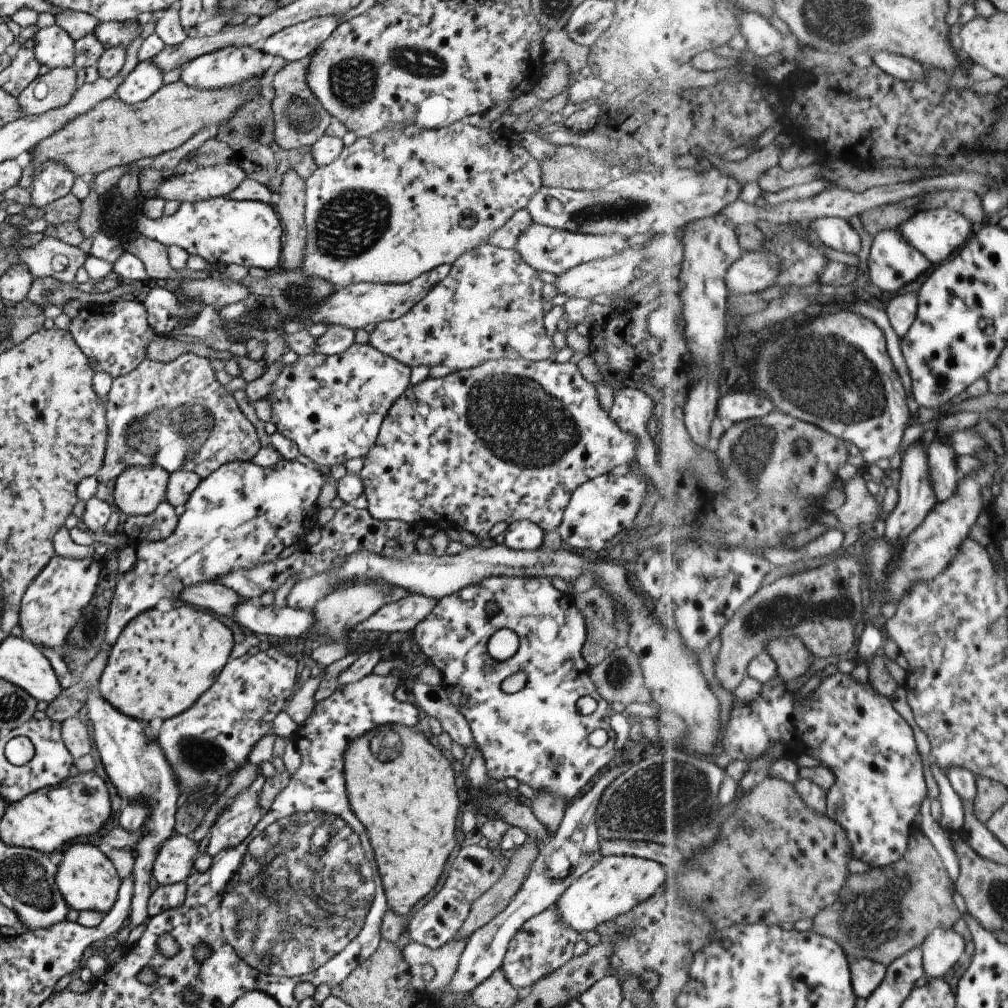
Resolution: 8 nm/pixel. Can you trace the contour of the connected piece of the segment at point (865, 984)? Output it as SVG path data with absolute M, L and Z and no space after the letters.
M870 958L851 960L851 969L856 995L866 1001L879 988L888 973L888 967Z

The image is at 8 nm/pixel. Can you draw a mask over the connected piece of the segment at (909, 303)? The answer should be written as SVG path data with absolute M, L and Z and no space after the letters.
M918 293L901 294L901 296L894 296L890 300L885 311L892 328L900 339L908 334L909 329L916 322L919 310L920 297Z

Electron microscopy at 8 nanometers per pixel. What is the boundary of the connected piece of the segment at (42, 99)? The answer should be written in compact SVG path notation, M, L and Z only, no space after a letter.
M73 67L49 69L44 75L35 77L16 98L24 117L39 116L51 109L65 106L75 87Z

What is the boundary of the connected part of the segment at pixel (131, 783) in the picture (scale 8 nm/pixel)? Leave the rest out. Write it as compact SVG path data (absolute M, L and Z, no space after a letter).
M98 682L88 693L85 704L87 705L88 719L91 721L95 748L107 778L126 804L127 801L129 803L138 801L142 803L143 807L146 807L147 811L147 818L140 826L140 833L132 851L134 859L130 874L132 877L132 897L129 916L119 932L116 932L119 940L125 942L127 932L149 920L146 911L146 898L154 887L152 862L160 843L173 834L175 806L177 806L177 797L180 795L180 786L158 740L155 737L148 737L144 733L141 721L124 715L106 700L103 700L98 693Z

